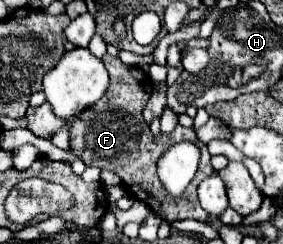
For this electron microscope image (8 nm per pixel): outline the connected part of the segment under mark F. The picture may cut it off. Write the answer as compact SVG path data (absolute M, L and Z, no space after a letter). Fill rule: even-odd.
M106 54L102 60L106 64L106 70L110 72L110 86L108 86L106 94L94 106L90 106L78 118L74 118L72 128L70 128L70 150L74 154L78 154L86 162L86 166L98 166L98 168L108 168L108 170L116 172L122 178L126 192L130 192L130 196L134 196L136 200L146 202L166 222L172 224L172 222L184 220L184 218L208 222L210 214L200 206L198 196L196 196L196 186L200 184L200 180L214 172L211 155L208 154L206 144L198 142L198 136L192 128L182 128L180 124L174 128L174 132L158 134L154 138L146 120L142 118L142 110L152 94L150 76L144 74L140 68L126 66L120 58L114 58L110 54ZM128 116L138 116L140 122L134 120L134 124L132 124L128 120ZM114 118L122 118L122 120L114 120ZM182 140L196 142L202 150L202 158L200 158L200 166L198 166L198 172L192 180L192 184L184 192L184 198L176 200L160 186L160 180L156 176L156 160L160 158L162 150L166 150L168 144L176 144Z

